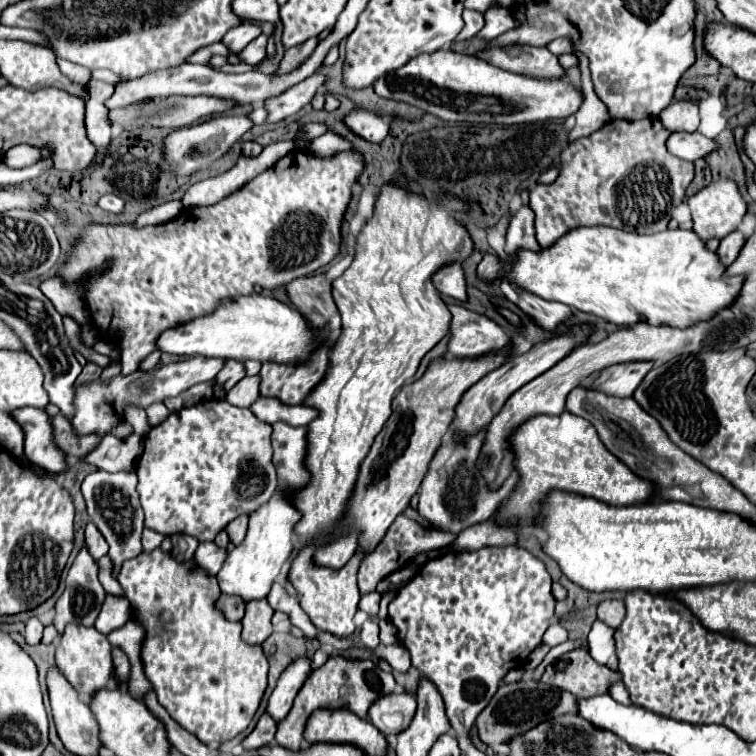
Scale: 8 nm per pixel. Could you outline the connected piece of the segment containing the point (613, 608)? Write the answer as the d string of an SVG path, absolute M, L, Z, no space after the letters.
M603 601L597 607L597 617L605 623L609 623L611 627L617 627L621 623L621 619L625 617L625 605L623 601Z

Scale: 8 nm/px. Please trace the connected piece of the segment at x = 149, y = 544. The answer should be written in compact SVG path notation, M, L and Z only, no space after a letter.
M145 527L145 529L143 529L143 537L141 537L141 541L143 541L143 551L151 551L153 547L159 547L159 545L161 545L163 535Z

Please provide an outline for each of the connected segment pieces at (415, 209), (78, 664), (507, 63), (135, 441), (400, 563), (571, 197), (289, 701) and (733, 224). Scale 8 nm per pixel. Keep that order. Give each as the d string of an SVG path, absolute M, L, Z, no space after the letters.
M395 183L383 185L381 195L377 197L373 215L367 219L365 227L363 227L361 233L357 235L355 257L353 257L351 267L349 267L341 277L337 277L337 279L333 281L333 299L335 299L335 303L337 303L337 307L339 307L339 313L341 313L341 319L343 319L343 331L341 331L341 337L339 337L339 341L337 341L335 351L331 353L331 369L327 371L327 375L325 375L325 379L321 381L321 385L317 385L317 387L311 391L311 395L305 399L305 403L309 403L311 407L315 407L315 409L319 411L319 417L313 419L313 421L307 425L307 429L309 429L309 435L307 435L307 443L309 443L309 447L307 447L307 465L309 465L311 471L313 471L313 479L309 481L309 487L303 487L303 491L299 491L297 497L293 497L293 503L299 507L299 511L303 511L303 517L301 517L301 521L297 523L297 529L295 529L295 535L297 535L295 551L301 549L305 543L309 543L309 539L313 539L313 535L317 535L317 533L333 533L333 531L337 529L337 523L339 523L341 515L345 513L345 499L349 499L351 489L353 489L353 479L357 479L357 467L359 467L361 459L367 455L367 451L369 451L369 447L371 447L371 443L373 443L377 431L381 431L385 419L389 419L389 415L391 415L391 401L393 401L395 391L405 383L405 379L409 379L409 377L415 375L415 371L417 371L421 359L425 357L425 353L429 353L429 351L449 333L451 313L449 313L445 301L441 299L441 295L437 293L437 289L435 289L431 277L433 277L439 269L443 269L445 265L457 263L457 261L461 263L461 261L465 261L465 259L471 255L471 251L473 251L473 241L471 241L471 237L469 237L467 227L465 227L465 225L461 223L461 219L457 217L459 213L467 213L469 209L471 209L471 203L469 203L467 199L461 199L461 197L449 193L449 191L441 191L441 193L435 195L435 199L429 199L429 197L425 197L425 195L421 195L421 193L413 193L413 191L409 191L409 189L405 189L405 187L399 187L399 185L395 185Z
M69 623L65 631L61 633L61 641L55 651L55 661L59 671L65 673L69 683L77 687L77 693L89 701L89 697L99 691L101 687L107 687L111 683L111 671L113 671L113 661L111 661L111 645L103 633L99 633L95 627L83 627L83 625L73 625Z
M491 47L479 59L535 79L565 79L567 73L547 47Z
M105 435L105 443L97 445L95 451L89 451L83 461L105 469L105 471L135 471L137 459L143 451L143 437L129 435L125 439L115 435Z
M399 515L393 521L393 525L389 527L389 531L383 537L383 541L377 545L377 549L363 559L363 563L359 567L359 575L357 575L357 579L359 579L359 591L361 593L375 591L375 587L379 585L381 579L385 579L393 571L397 571L397 569L406 566L413 559L413 555L417 551L441 549L441 547L451 545L455 539L457 539L457 535L451 533L451 531L441 531L441 529L435 529L435 527L423 527L421 523L409 519L407 515Z
M641 119L641 121L609 121L599 131L575 139L561 153L561 171L555 183L535 185L531 189L529 207L535 213L535 231L541 247L553 245L565 231L581 225L611 225L625 231L641 233L659 233L667 229L671 211L685 197L685 189L693 179L693 163L681 161L665 149L665 139L669 131L659 119Z
M307 655L297 657L293 663L289 663L289 667L285 667L273 695L269 697L269 707L267 707L267 713L275 721L279 721L289 713L289 707L293 705L293 699L309 673L311 673L311 659Z
M731 179L703 187L687 203L693 209L693 231L703 241L723 239L733 233L747 211L747 203Z

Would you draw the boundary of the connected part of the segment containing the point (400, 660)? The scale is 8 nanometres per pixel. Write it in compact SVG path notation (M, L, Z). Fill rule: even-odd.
M393 643L389 647L381 647L379 651L375 651L377 657L387 659L387 663L395 669L395 671L407 671L411 667L411 657L409 651L401 645L401 643Z

